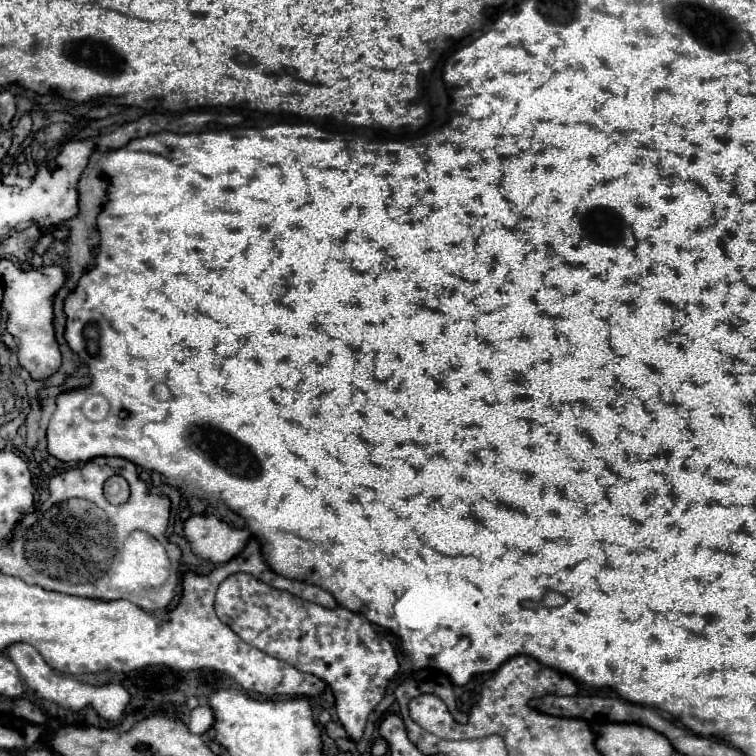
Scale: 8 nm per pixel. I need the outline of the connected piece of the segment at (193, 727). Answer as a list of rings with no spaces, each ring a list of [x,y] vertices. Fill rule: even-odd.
[[[198,706],[198,708],[194,708],[194,710],[190,712],[190,724],[188,724],[190,732],[194,732],[194,734],[200,736],[200,734],[204,734],[212,724],[214,724],[214,712],[212,712],[210,706]]]

